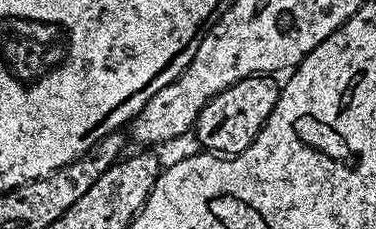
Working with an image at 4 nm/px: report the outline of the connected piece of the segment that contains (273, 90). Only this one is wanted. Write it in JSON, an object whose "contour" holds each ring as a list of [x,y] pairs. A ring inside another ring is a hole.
{"contour":[[[269,73],[252,75],[240,79],[235,85],[223,89],[223,93],[209,99],[197,118],[195,136],[201,146],[198,148],[222,157],[232,157],[246,151],[255,137],[259,137],[267,117],[271,117],[281,96],[282,84],[273,79],[276,78]]]}

